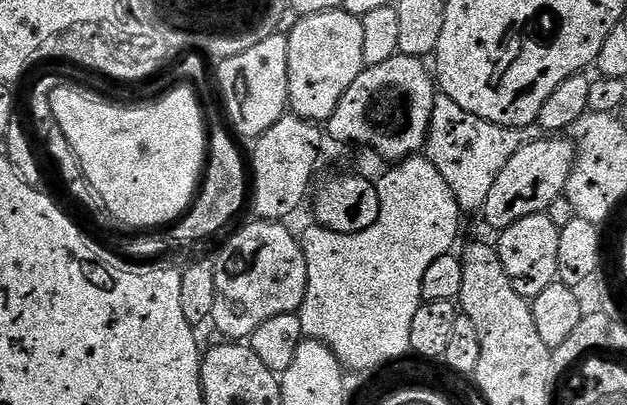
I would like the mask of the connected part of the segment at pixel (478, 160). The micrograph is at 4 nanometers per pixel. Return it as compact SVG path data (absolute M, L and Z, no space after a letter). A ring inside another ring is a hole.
M438 93L423 154L431 160L431 164L435 164L439 176L447 180L447 188L451 188L462 211L481 212L485 209L487 195L491 193L491 184L495 184L495 176L503 172L507 160L511 160L511 156L519 152L519 148L537 141L542 134L541 127L536 124L519 128L491 124L491 120L483 120L479 116L471 116L471 112L463 112L463 108L455 104L455 100Z

